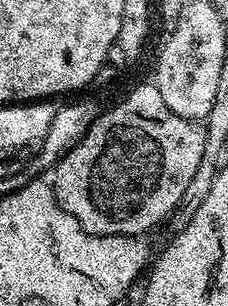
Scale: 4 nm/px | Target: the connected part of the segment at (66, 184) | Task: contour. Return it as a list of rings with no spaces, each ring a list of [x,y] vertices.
[[[155,83],[140,84],[125,100],[112,109],[101,111],[84,137],[60,157],[50,172],[52,193],[56,201],[90,234],[99,236],[144,236],[156,228],[188,192],[192,179],[200,172],[204,151],[208,148],[208,132],[198,120],[176,116]]]

